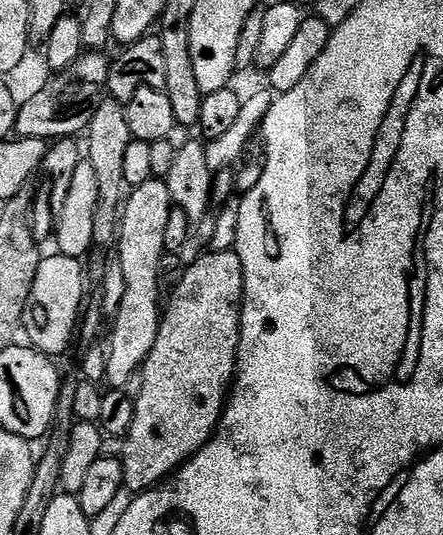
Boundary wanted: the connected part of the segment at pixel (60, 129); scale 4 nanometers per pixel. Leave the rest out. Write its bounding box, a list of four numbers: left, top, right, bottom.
[17,50,110,142]

